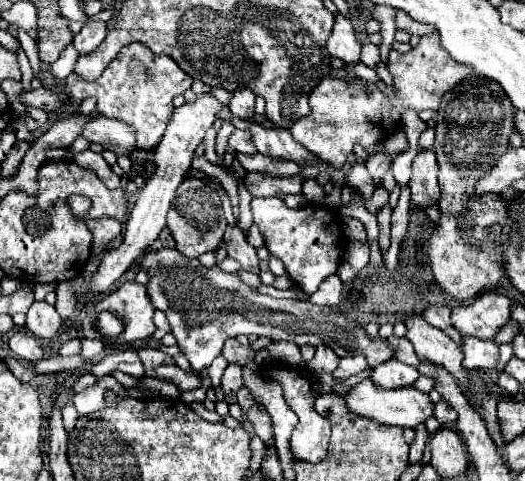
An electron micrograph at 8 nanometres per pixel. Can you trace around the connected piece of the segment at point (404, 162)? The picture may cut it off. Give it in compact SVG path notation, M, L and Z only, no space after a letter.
M419 146L416 150L410 148L399 155L391 166L393 170L393 176L398 181L401 188L405 187L412 175L412 161L419 150Z

